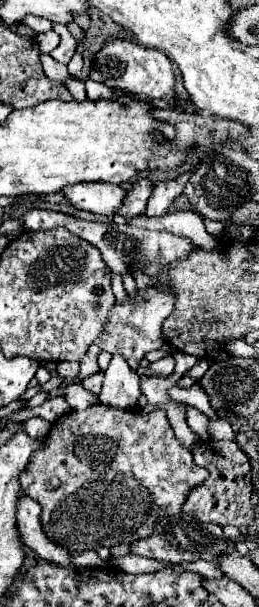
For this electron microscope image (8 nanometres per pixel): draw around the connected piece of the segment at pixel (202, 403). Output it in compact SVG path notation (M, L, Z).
M194 384L194 386L188 388L188 390L182 390L182 388L174 386L174 388L170 390L170 398L172 398L174 402L184 402L184 404L188 404L188 406L192 406L192 408L198 408L198 410L204 412L208 418L220 418L220 416L216 414L216 410L210 408L208 396L204 394L204 390L202 390L198 384Z

